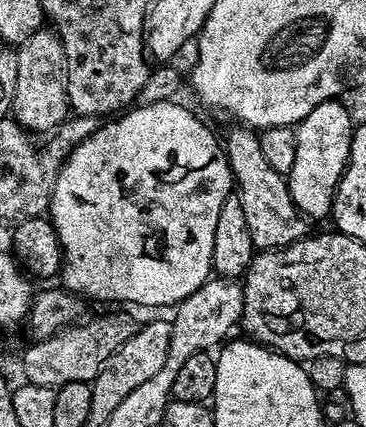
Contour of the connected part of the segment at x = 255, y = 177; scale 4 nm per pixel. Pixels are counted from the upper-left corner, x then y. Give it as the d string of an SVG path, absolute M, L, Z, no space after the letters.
M233 125L225 139L223 135L223 146L229 167L233 170L236 194L243 205L243 213L247 213L247 227L251 229L254 248L286 247L310 234L310 220L295 205L286 176L267 165L260 134L254 128Z

